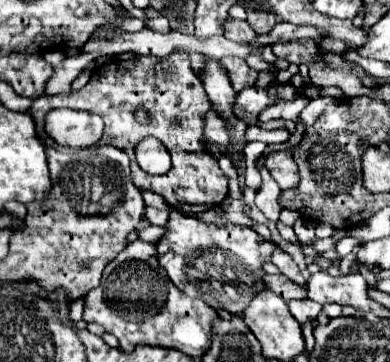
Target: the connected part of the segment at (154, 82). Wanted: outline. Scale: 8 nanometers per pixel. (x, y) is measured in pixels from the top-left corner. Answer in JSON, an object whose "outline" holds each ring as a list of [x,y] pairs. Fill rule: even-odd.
{"outline":[[[174,50],[164,58],[132,56],[130,60],[114,60],[98,66],[92,72],[90,82],[80,92],[38,98],[32,104],[30,114],[36,122],[38,136],[46,146],[52,148],[56,148],[56,142],[44,134],[44,118],[54,108],[72,108],[100,114],[110,132],[120,130],[120,148],[130,156],[130,178],[134,186],[160,194],[170,208],[186,214],[200,214],[216,208],[228,196],[228,176],[220,170],[218,160],[202,144],[204,114],[210,110],[210,102],[206,102],[206,94],[202,94],[202,82],[198,82],[186,52]],[[140,108],[150,114],[148,124],[140,124],[134,118],[136,110]],[[174,120],[178,120],[178,126],[172,126]],[[144,136],[156,136],[168,148],[172,156],[172,168],[164,176],[150,176],[140,170],[134,158],[134,146]]]}

